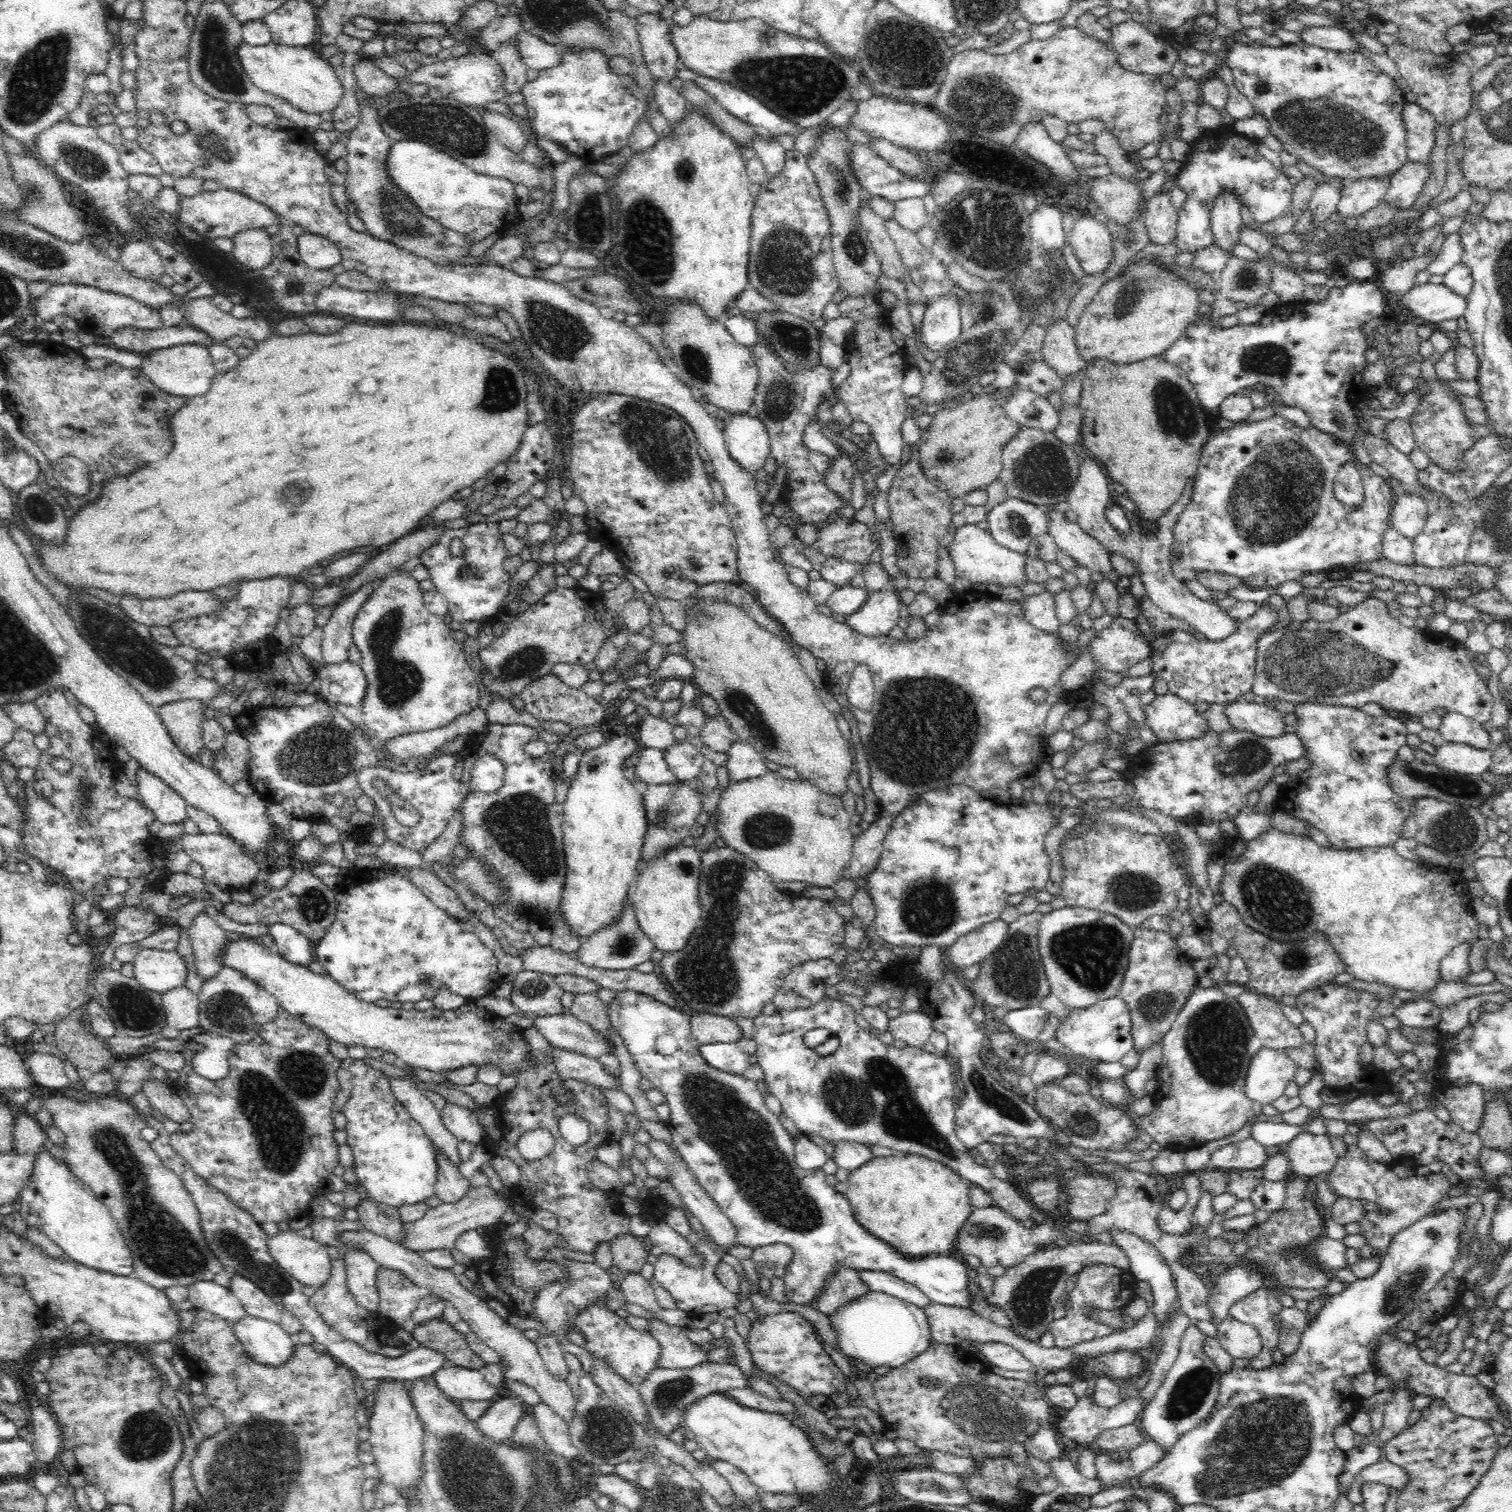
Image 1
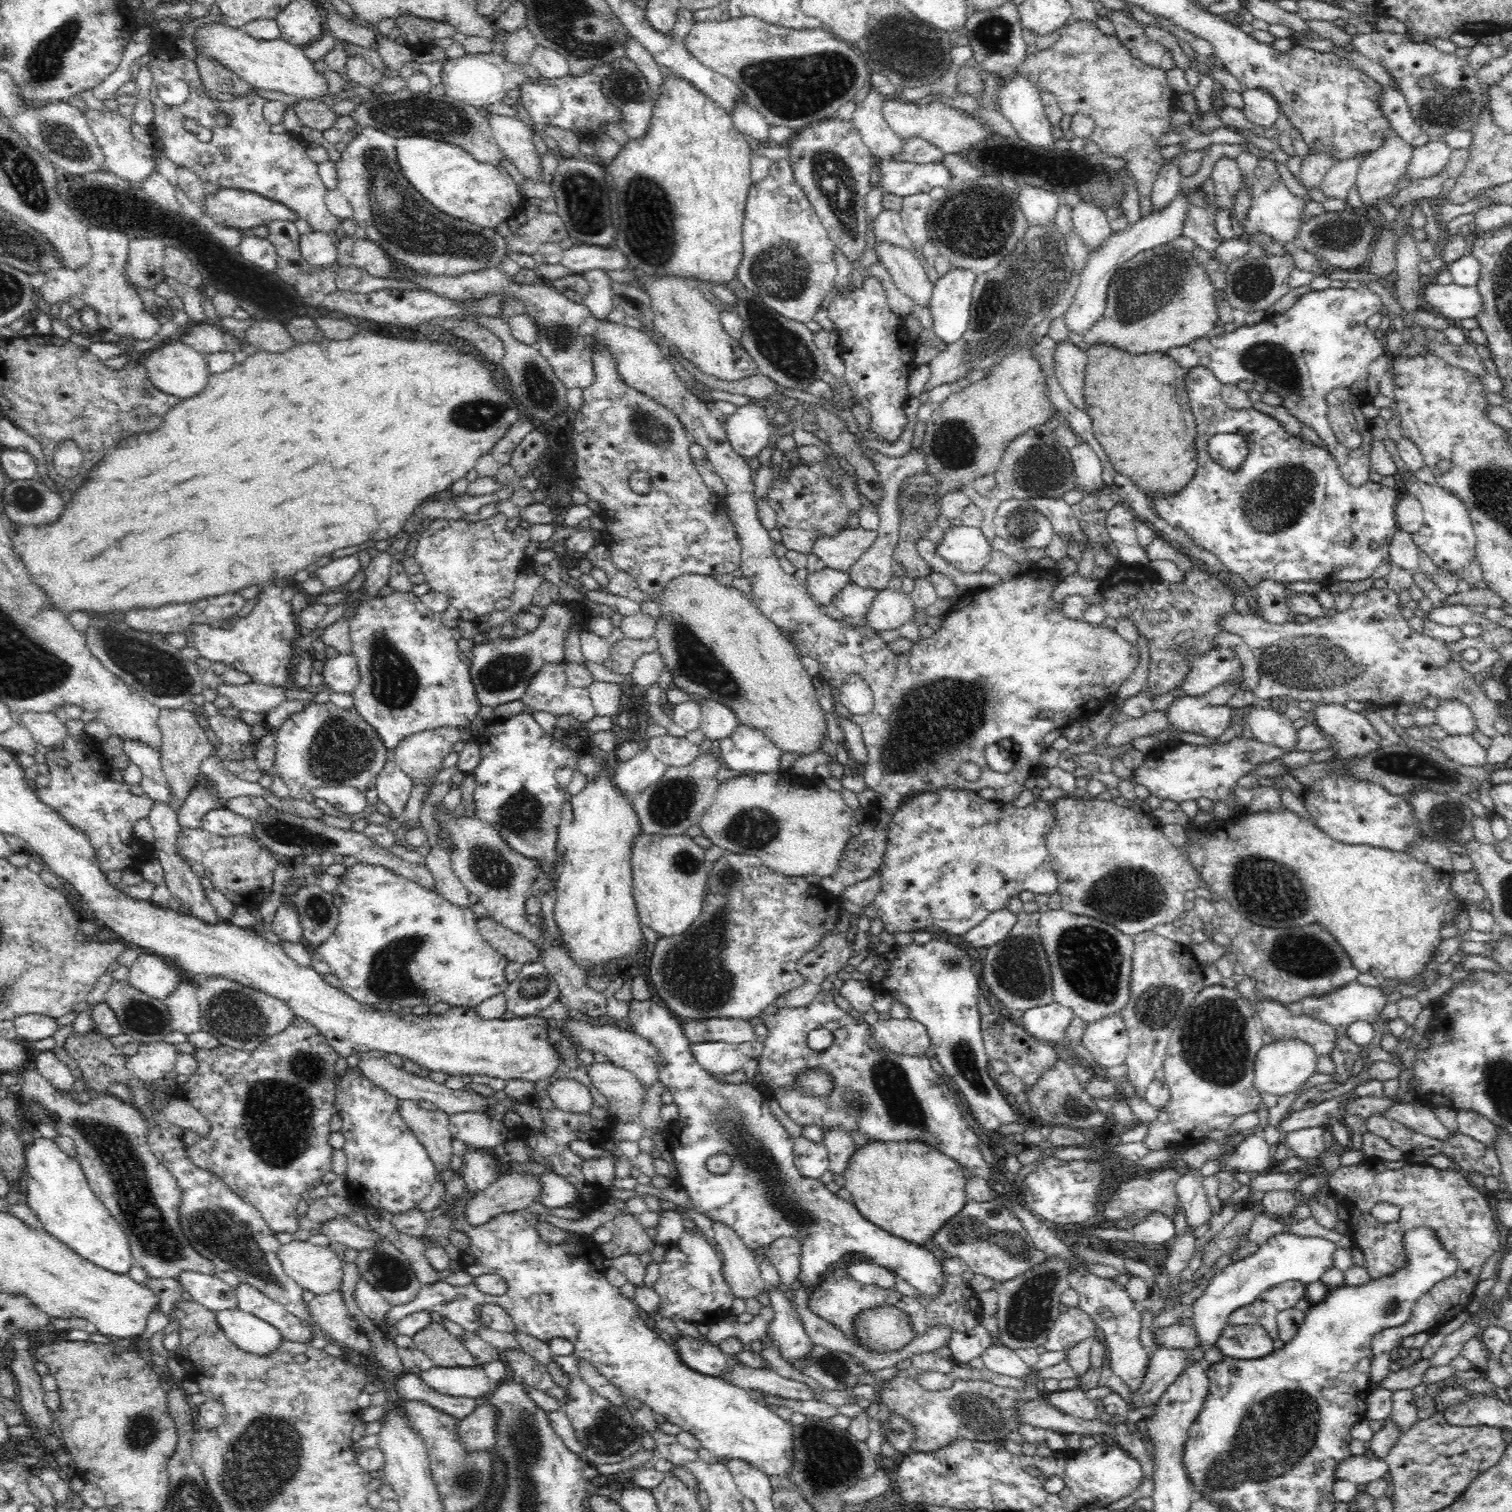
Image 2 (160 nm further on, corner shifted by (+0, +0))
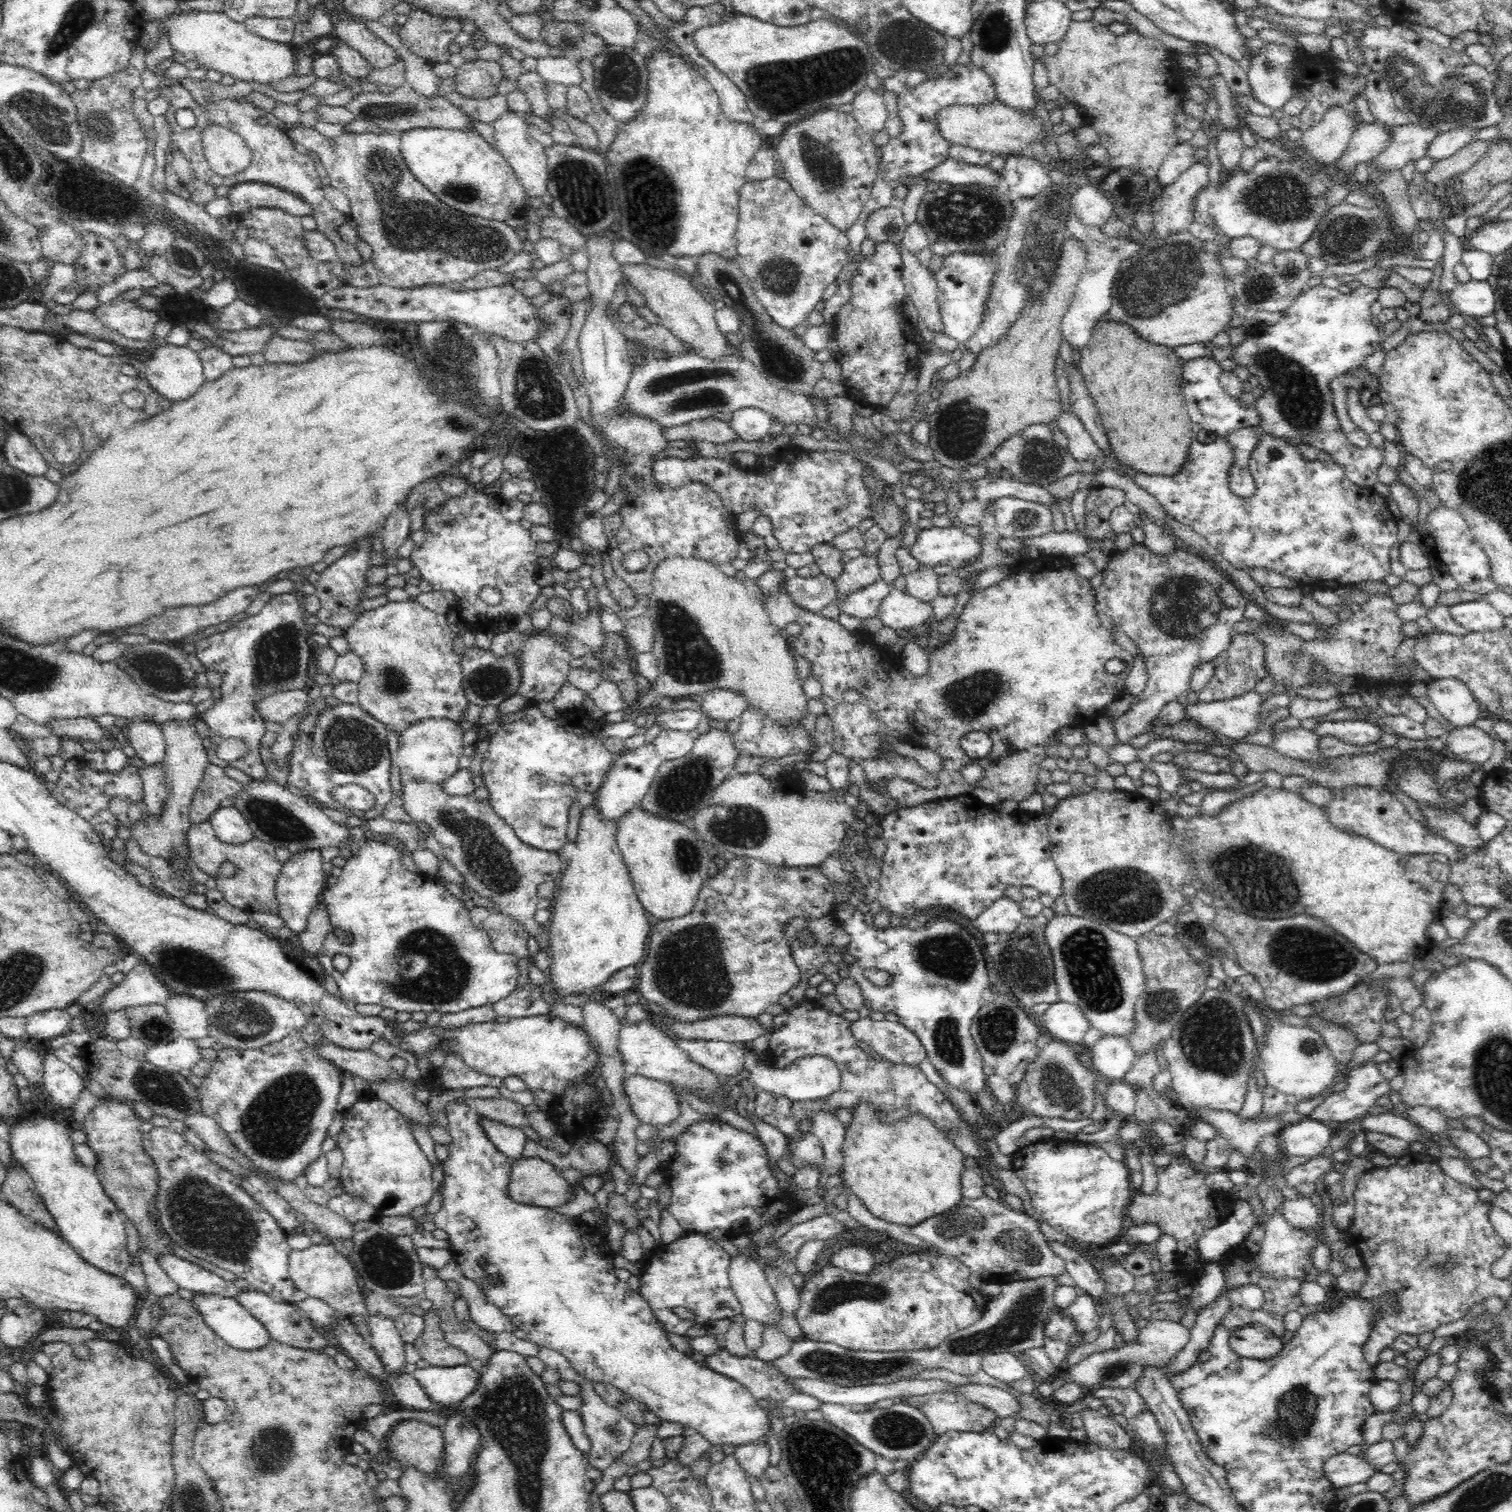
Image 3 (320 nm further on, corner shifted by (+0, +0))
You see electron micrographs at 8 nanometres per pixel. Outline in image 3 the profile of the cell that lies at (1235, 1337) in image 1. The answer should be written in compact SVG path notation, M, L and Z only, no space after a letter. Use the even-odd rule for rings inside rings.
M1255 1323L1232 1331L1229 1346L1241 1358L1272 1359L1283 1350L1285 1344L1266 1326Z

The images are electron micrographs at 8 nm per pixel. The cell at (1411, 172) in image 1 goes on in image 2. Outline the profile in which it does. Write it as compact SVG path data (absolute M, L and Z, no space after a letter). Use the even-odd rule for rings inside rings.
M1428 141L1426 145L1415 148L1402 178L1407 178L1409 184L1414 180L1430 178L1439 173L1448 162L1452 149L1446 141Z

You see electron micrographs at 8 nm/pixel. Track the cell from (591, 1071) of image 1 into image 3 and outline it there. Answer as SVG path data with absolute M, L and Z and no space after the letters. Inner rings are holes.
M626 1075L622 1087L640 1122L666 1126L680 1116L680 1095L672 1085L640 1075Z

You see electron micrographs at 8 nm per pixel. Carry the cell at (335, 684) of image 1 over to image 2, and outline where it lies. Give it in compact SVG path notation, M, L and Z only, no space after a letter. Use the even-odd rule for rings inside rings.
M351 653L339 655L324 662L320 670L323 685L328 686L331 692L352 694L360 678L359 665Z

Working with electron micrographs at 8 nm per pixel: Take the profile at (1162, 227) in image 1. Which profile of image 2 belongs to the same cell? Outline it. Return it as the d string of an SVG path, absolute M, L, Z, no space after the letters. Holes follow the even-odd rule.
M1176 157L1162 165L1162 168L1157 172L1152 194L1150 194L1152 210L1163 209L1172 202L1172 199L1180 192L1182 178L1182 172L1176 164Z

